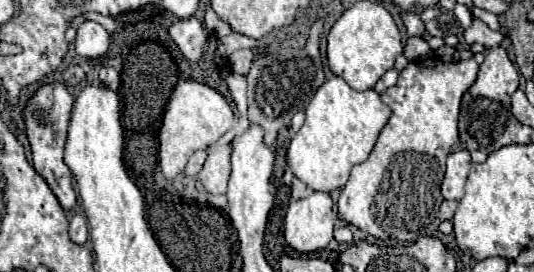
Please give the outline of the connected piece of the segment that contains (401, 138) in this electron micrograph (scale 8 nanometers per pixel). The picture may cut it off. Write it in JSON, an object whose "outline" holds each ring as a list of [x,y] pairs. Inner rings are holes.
{"outline":[[[427,58],[421,62],[409,62],[407,68],[399,74],[395,86],[391,86],[381,100],[391,108],[391,118],[379,134],[379,140],[369,154],[369,158],[351,168],[351,178],[339,194],[337,208],[339,218],[357,226],[359,230],[375,238],[397,238],[397,240],[415,240],[421,232],[435,220],[435,214],[443,202],[441,180],[445,176],[445,158],[451,146],[459,144],[457,118],[459,104],[463,94],[477,78],[479,64],[475,58],[459,62],[441,62],[439,58]]]}

